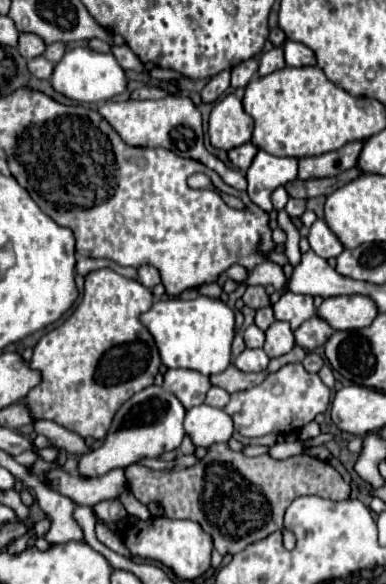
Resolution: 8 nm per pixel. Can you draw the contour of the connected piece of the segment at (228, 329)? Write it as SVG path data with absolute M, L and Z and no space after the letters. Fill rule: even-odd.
M197 296L193 300L159 300L145 314L141 322L153 334L167 368L189 368L205 376L219 374L231 364L231 342L235 336L235 312L219 298Z

